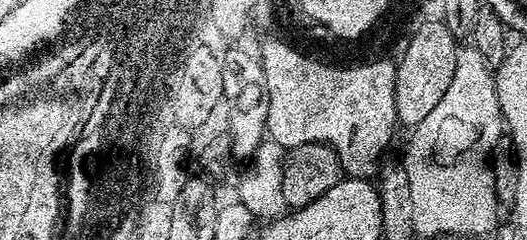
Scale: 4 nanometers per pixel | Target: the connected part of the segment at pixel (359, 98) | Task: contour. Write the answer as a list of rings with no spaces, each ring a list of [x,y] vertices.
[[[270,39],[263,41],[263,55],[261,54],[261,62],[264,71],[265,85],[268,91],[268,119],[266,125],[266,136],[270,140],[277,142],[281,148],[296,149],[299,145],[328,145],[332,151],[339,157],[339,165],[342,167],[344,174],[349,177],[362,177],[371,179],[378,174],[381,168],[381,162],[384,160],[383,152],[387,149],[387,144],[391,141],[391,136],[397,130],[397,107],[395,106],[395,66],[389,65],[384,61],[381,65],[373,65],[368,60],[364,69],[355,69],[355,73],[335,73],[335,68],[323,69],[320,65],[311,65],[309,63],[301,63],[301,58],[296,57],[295,53],[291,54],[291,49],[283,48],[283,45],[275,45]]]

